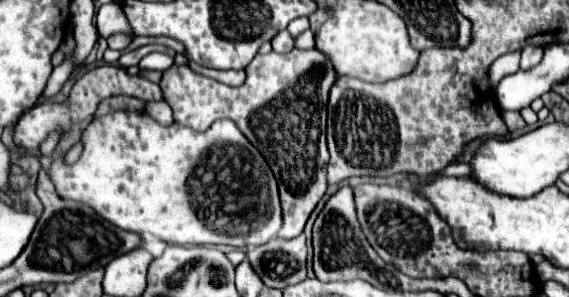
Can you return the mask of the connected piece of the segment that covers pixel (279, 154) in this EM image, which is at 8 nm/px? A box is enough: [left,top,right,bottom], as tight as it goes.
[161,49,337,239]

